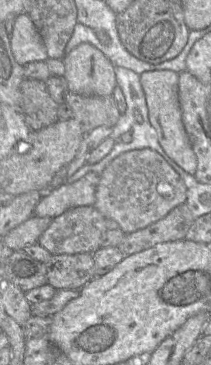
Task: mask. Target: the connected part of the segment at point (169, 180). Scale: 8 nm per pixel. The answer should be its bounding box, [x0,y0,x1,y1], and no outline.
[93,149,187,234]

